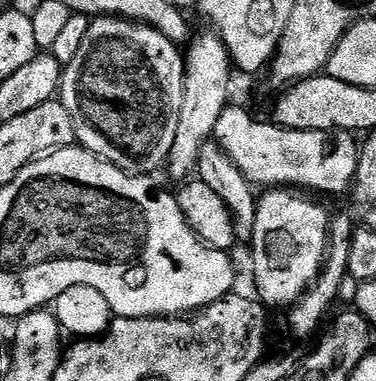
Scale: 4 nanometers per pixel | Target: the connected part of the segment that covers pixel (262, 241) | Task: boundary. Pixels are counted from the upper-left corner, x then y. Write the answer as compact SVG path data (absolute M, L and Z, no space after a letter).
M267 190L258 197L253 238L249 241L258 299L272 309L295 304L314 284L327 259L329 212L291 190Z

